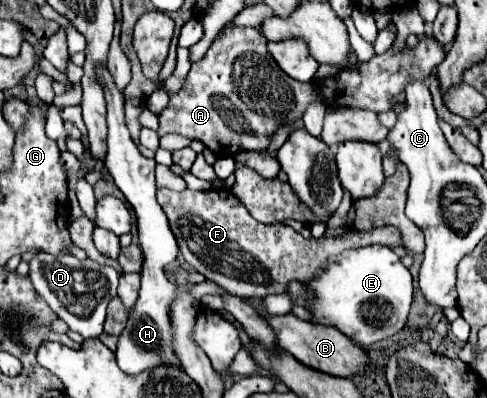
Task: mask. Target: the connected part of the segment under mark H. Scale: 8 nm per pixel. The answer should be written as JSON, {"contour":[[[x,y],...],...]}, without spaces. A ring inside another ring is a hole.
{"contour":[[[99,68],[99,82],[105,88],[105,100],[107,100],[107,124],[109,124],[109,136],[107,136],[107,156],[105,156],[105,168],[115,180],[115,186],[123,192],[127,202],[131,204],[135,216],[137,216],[137,230],[139,230],[139,248],[143,254],[143,270],[141,270],[141,292],[139,300],[133,308],[133,314],[127,320],[125,330],[119,336],[117,342],[117,364],[127,374],[139,374],[143,370],[151,370],[159,364],[171,364],[179,366],[179,360],[175,360],[175,354],[171,354],[171,326],[169,326],[169,304],[175,298],[175,286],[167,280],[165,270],[167,264],[171,264],[177,254],[177,242],[169,228],[169,220],[161,206],[155,200],[155,160],[145,158],[135,142],[129,136],[129,130],[123,120],[123,98],[119,90],[115,88],[115,82],[111,80],[111,74],[107,68]]]}

